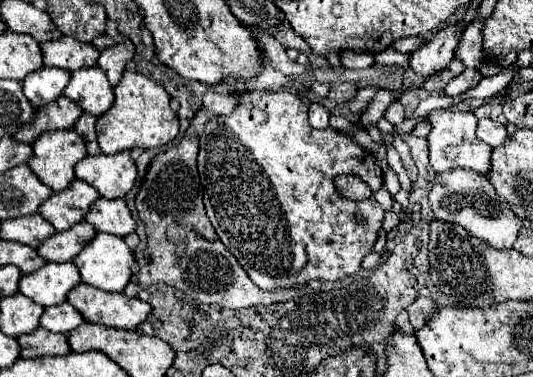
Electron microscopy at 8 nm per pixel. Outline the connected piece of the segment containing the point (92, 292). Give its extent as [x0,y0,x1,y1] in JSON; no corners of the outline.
[67,283,151,329]

